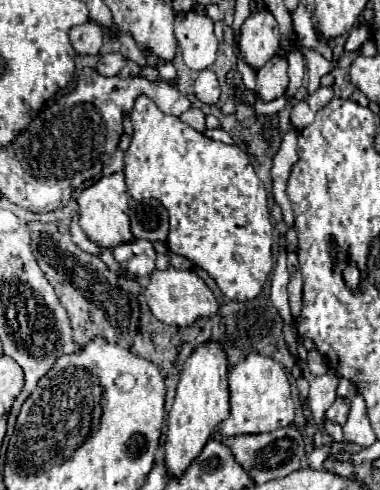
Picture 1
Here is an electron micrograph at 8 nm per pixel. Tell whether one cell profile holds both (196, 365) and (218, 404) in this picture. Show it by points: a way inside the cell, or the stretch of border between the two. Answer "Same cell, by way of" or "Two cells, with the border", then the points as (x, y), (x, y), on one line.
Same cell, by way of (215, 380), (218, 393)

